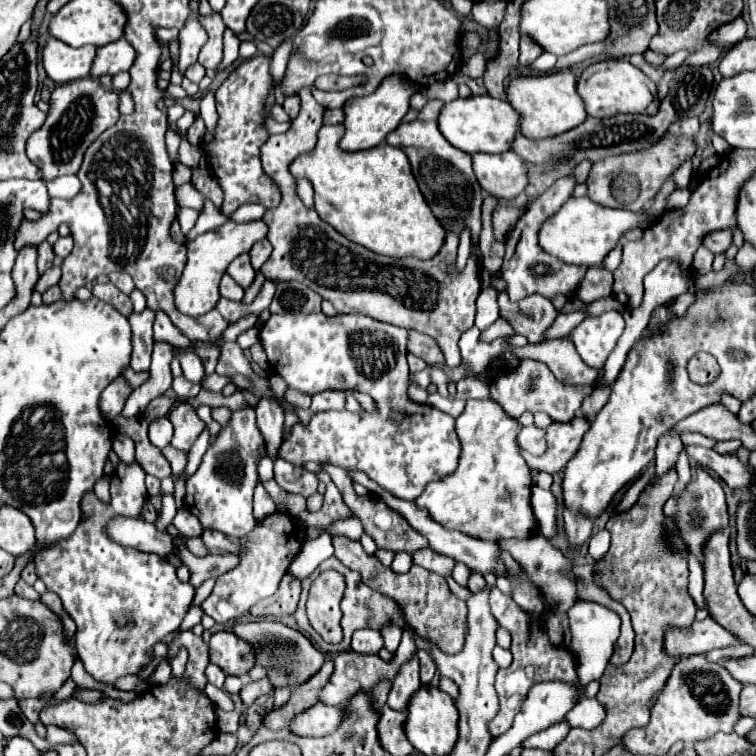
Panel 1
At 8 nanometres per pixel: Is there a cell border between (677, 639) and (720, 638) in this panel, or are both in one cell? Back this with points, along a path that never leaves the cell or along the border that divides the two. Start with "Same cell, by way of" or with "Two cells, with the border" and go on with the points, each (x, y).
Same cell, by way of (698, 639)

